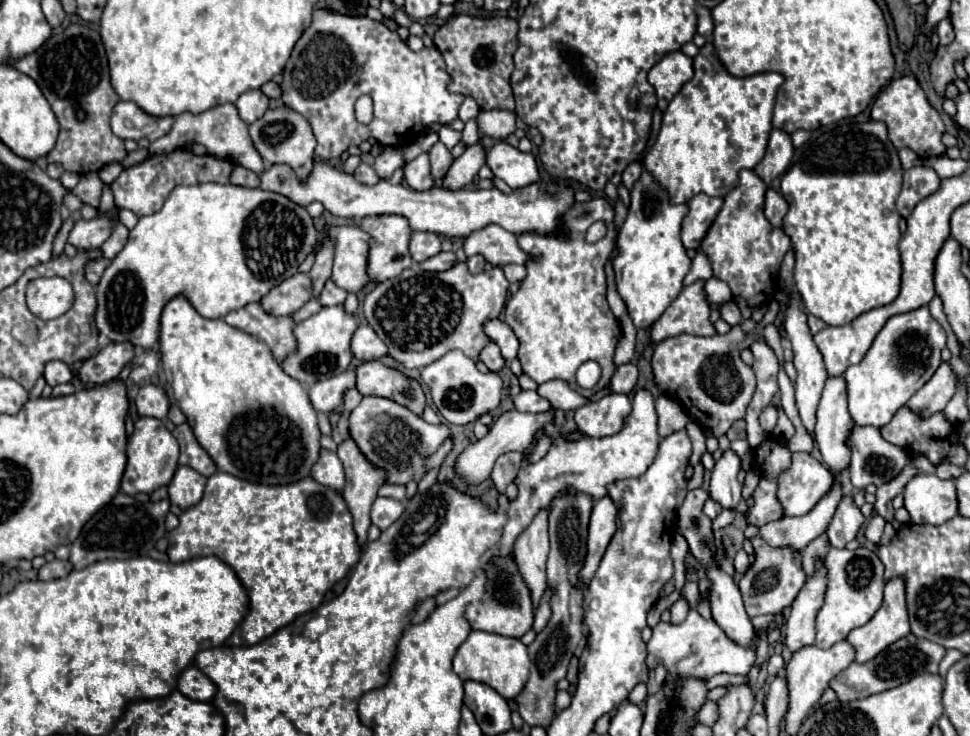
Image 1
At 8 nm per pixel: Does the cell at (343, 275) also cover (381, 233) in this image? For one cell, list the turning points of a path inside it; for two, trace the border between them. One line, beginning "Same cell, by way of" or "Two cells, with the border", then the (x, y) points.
Two cells, with the border (355, 223), (360, 225), (360, 228), (371, 236), (369, 241), (368, 276), (370, 276), (372, 284)

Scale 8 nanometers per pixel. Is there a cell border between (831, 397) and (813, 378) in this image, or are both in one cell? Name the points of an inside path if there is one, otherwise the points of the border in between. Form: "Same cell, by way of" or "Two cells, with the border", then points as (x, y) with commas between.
Two cells, with the border (813, 435), (813, 433), (815, 432), (815, 425), (817, 422), (817, 407), (821, 398), (821, 393), (823, 392), (826, 380), (828, 379), (829, 375)

